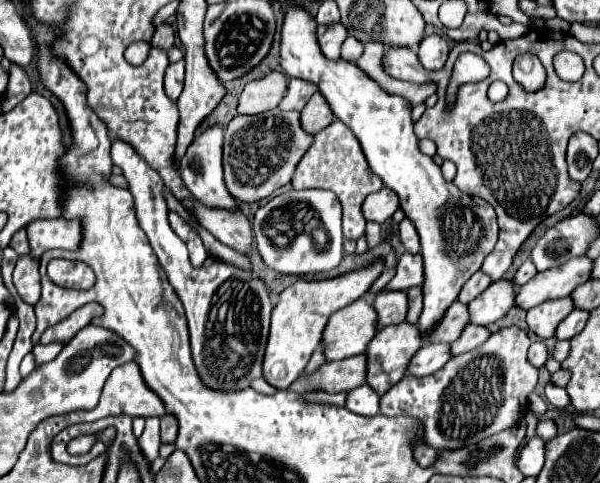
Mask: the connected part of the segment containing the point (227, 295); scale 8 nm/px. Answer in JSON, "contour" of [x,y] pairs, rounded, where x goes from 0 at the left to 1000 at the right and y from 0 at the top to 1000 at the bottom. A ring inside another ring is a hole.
{"contour":[[[200,288],[187,292],[187,333],[207,354],[207,366],[213,371],[230,462],[240,474],[257,524],[263,528],[283,590],[293,598],[307,631],[317,681],[320,743],[333,785],[357,810],[413,805],[423,785],[437,781],[437,747],[450,685],[453,623],[440,586],[423,565],[403,561],[370,540],[320,553],[307,499],[293,491],[280,466],[280,429],[270,404],[273,375],[247,346],[247,337],[240,337],[240,329],[233,329],[220,300]]]}

